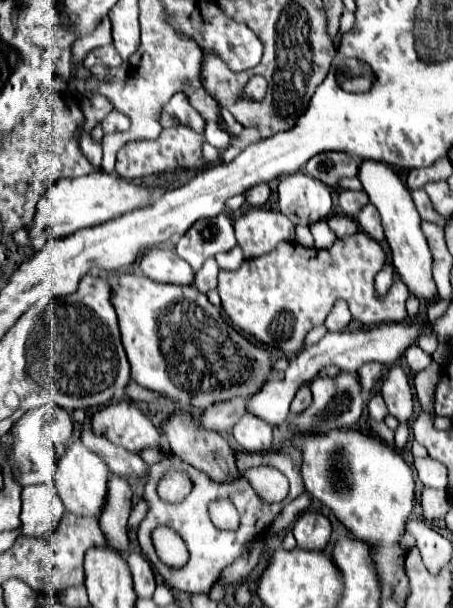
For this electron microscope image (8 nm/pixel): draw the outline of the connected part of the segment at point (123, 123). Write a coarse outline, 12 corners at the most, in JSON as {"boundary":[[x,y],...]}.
{"boundary":[[112,110],[102,120],[104,134],[128,130],[130,118]]}

